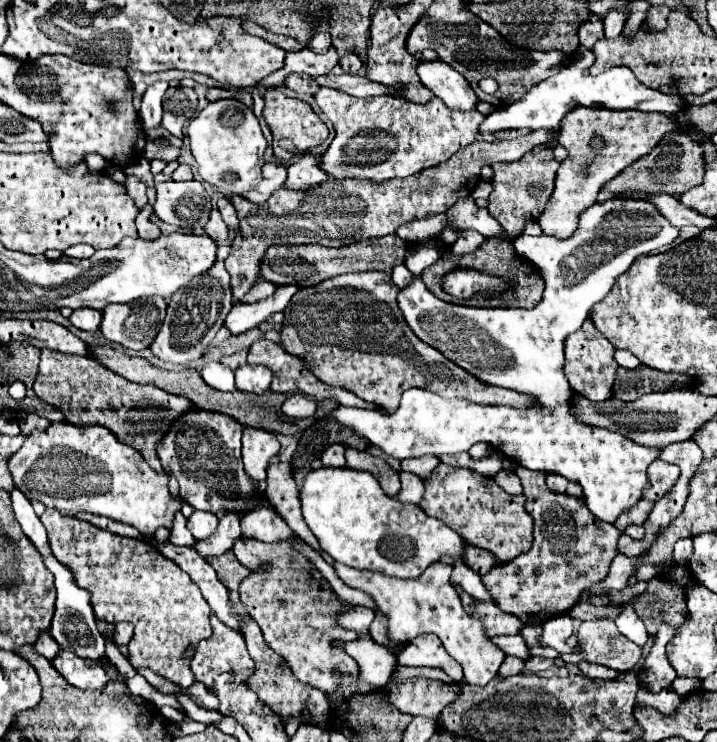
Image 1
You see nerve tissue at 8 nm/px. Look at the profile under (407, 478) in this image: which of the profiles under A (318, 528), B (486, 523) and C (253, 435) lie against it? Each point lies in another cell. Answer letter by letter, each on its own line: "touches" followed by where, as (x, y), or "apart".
A: touches (405, 501)
B: touches (424, 491)
C: apart

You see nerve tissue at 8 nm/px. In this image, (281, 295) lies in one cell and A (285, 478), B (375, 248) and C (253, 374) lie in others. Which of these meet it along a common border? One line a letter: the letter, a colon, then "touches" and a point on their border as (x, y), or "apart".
A: apart
B: touches (289, 284)
C: apart

